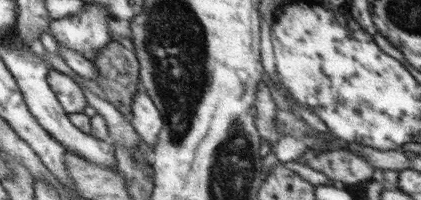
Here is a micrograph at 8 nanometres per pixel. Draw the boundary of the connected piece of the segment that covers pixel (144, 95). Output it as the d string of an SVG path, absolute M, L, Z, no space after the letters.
M143 86L135 93L133 119L130 123L142 140L154 149L160 129L163 127L163 120L151 99L152 97L143 89Z

